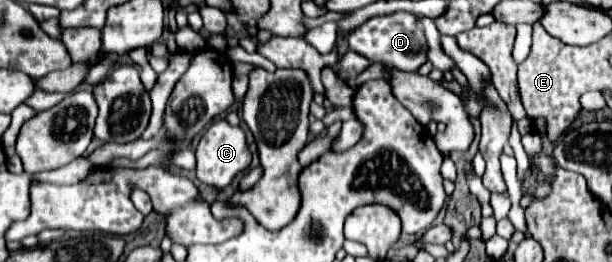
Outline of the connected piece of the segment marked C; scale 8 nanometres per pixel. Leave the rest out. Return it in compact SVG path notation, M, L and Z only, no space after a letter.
M213 120L213 124L207 128L203 138L199 140L195 156L197 156L197 166L195 166L197 178L203 184L209 184L213 188L227 186L239 172L243 172L251 164L245 132L239 126L229 126L227 120Z

